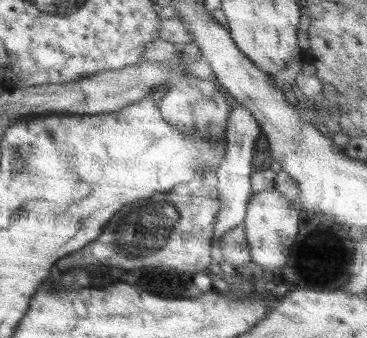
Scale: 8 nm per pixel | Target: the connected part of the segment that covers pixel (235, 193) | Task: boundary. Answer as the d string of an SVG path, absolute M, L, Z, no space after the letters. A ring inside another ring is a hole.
M233 101L230 109L231 115L227 121L226 131L226 153L220 166L214 170L215 185L219 190L220 210L216 217L214 234L212 237L212 249L218 247L222 235L225 235L233 226L244 221L247 204L252 196L252 185L250 182L251 161L253 161L253 146L260 137L260 125L257 123L253 114L244 105Z

